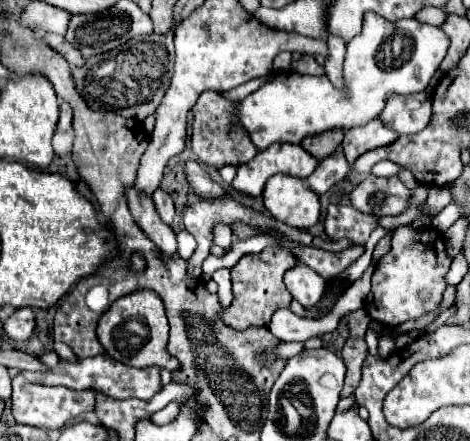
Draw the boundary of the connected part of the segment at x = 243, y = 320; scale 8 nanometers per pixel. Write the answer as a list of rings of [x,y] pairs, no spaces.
[[[267,248],[258,254],[245,254],[235,268],[230,270],[233,304],[225,310],[225,322],[229,320],[231,328],[245,330],[249,326],[269,326],[271,316],[279,308],[289,308],[292,300],[283,277],[289,268],[297,264],[295,256],[285,248]]]

